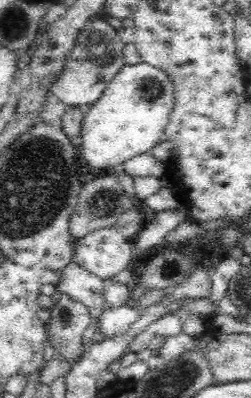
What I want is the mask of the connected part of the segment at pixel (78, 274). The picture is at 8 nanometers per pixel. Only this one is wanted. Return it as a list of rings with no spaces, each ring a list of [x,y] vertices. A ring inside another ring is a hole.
[[[72,259],[62,268],[56,288],[88,306],[92,323],[98,325],[102,313],[107,310],[104,295],[106,284],[100,276],[88,271],[84,264]]]

